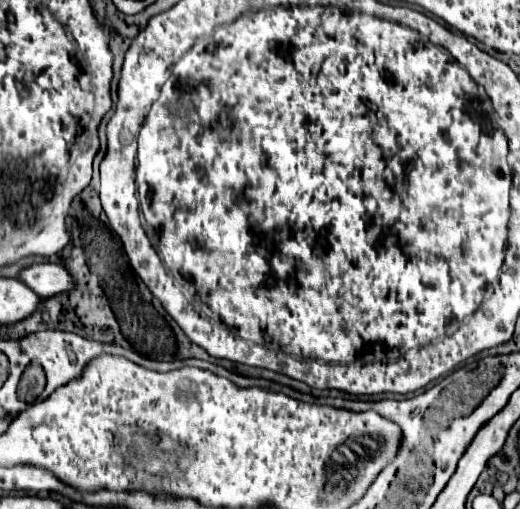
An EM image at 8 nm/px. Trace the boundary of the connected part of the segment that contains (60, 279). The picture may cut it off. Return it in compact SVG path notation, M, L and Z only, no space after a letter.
M37 263L21 271L21 281L35 289L43 299L57 297L75 289L71 273L57 263Z

